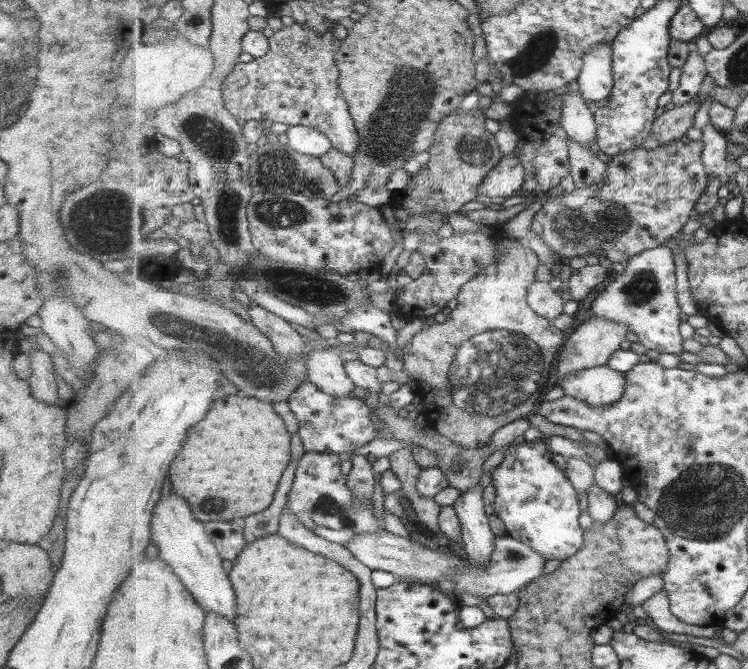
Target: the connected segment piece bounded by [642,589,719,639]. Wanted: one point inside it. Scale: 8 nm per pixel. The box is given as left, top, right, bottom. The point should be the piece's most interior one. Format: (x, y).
(657, 608)

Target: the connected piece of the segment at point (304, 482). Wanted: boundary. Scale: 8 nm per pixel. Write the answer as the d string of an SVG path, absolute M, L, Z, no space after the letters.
M311 451L299 459L288 506L307 528L323 538L345 545L361 533L379 532L383 523L373 517L371 500L358 500L348 487L348 475L341 472L341 456Z

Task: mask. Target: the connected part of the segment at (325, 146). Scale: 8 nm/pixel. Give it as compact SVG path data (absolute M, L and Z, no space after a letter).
M293 126L288 128L286 135L293 150L303 155L323 158L334 147L331 140L315 128Z

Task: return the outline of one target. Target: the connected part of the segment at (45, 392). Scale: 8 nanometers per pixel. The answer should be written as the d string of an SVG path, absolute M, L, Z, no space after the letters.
M38 348L27 353L30 358L31 377L27 382L31 396L45 404L57 404L57 384L52 374L53 365L50 356Z

